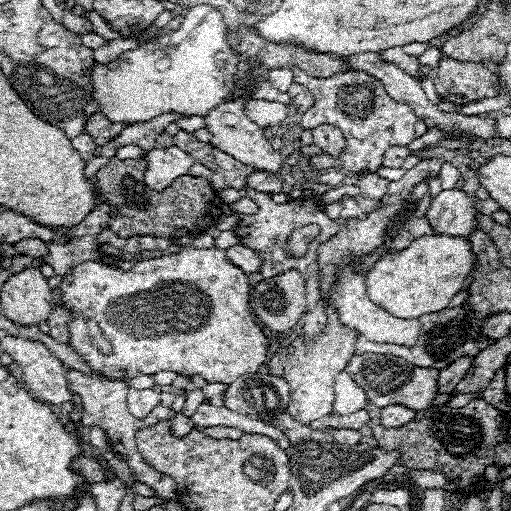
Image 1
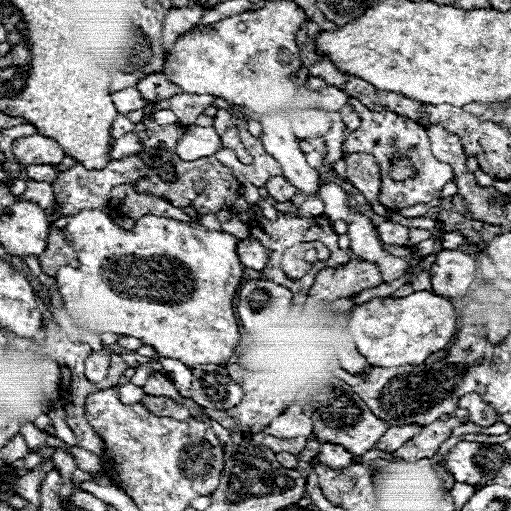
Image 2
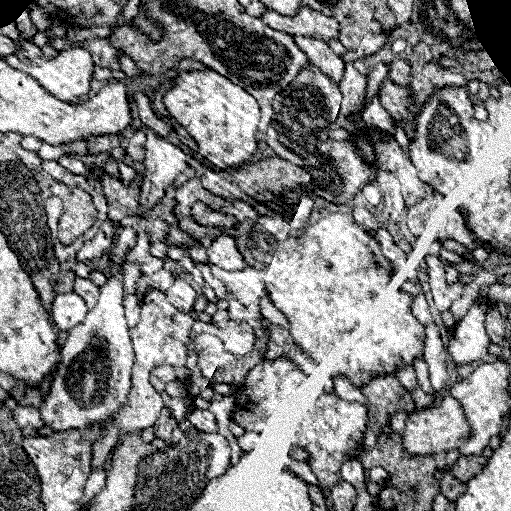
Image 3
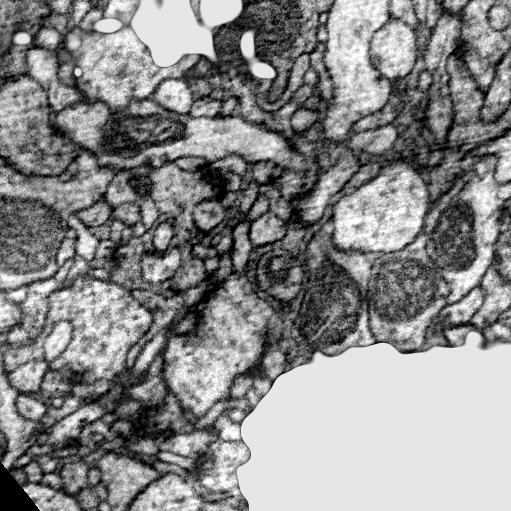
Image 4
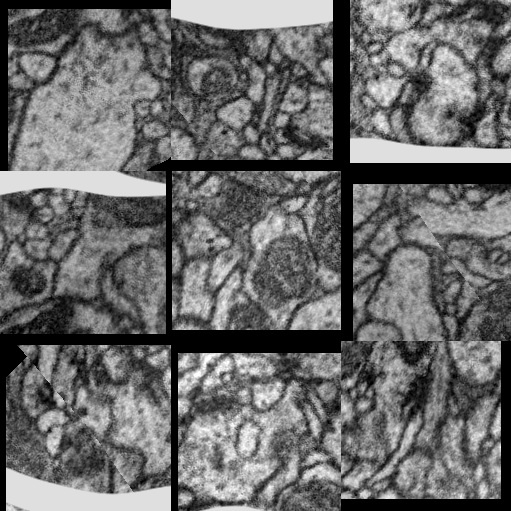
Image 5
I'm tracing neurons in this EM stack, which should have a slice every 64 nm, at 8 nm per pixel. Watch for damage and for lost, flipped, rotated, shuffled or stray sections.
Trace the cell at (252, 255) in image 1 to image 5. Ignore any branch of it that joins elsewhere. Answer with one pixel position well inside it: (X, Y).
(236, 114)

